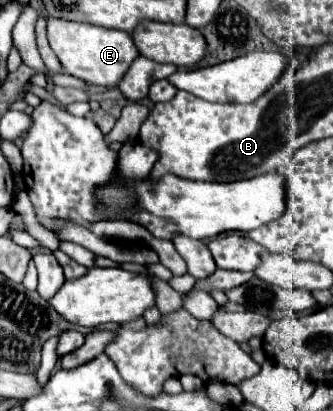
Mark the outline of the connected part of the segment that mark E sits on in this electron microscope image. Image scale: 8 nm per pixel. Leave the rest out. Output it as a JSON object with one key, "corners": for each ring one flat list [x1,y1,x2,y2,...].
{"corners":[[48,18,48,42,66,74,98,86,116,86,138,56,130,34,72,20]]}

